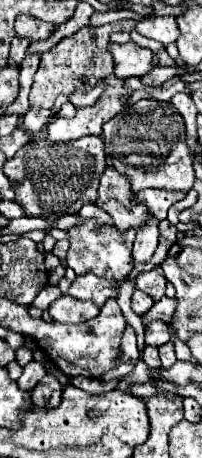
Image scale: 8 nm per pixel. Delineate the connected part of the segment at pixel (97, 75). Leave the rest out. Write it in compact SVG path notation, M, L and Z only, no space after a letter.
M120 20L114 24L104 24L98 28L84 26L76 34L60 40L52 50L42 54L40 68L36 72L32 90L30 90L30 106L46 108L50 110L54 106L56 96L60 94L72 94L76 90L90 90L94 88L102 78L112 74L114 62L108 52L108 42L112 32L132 32L134 30L134 20Z

